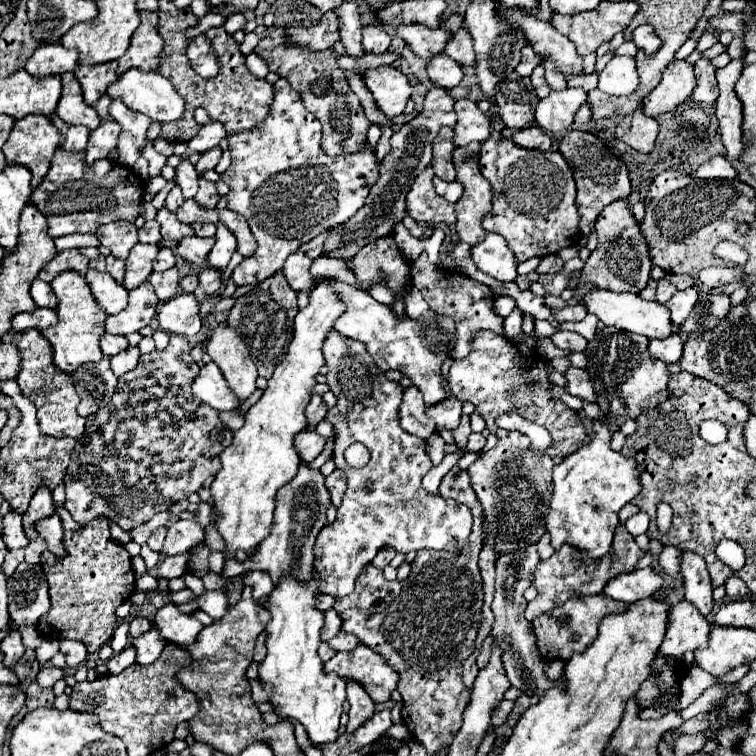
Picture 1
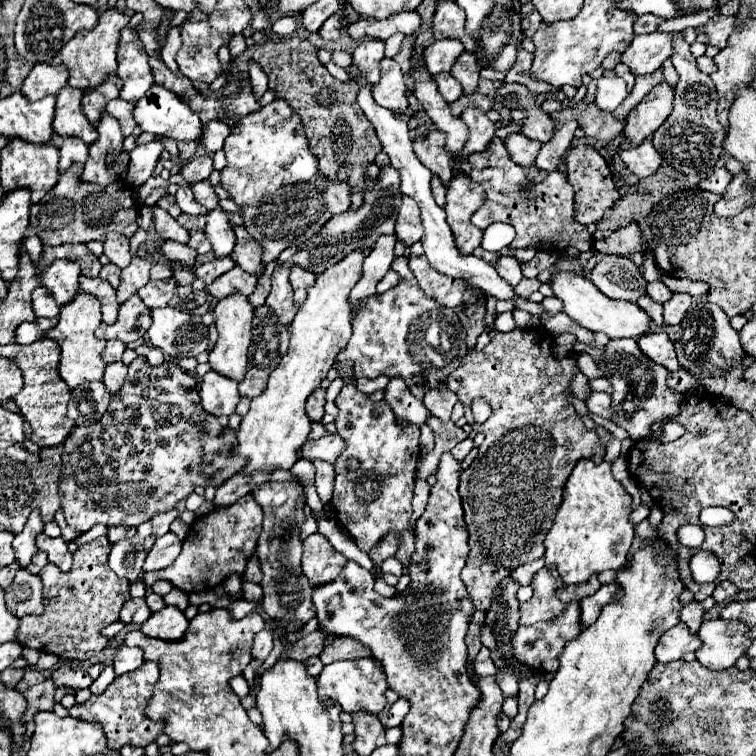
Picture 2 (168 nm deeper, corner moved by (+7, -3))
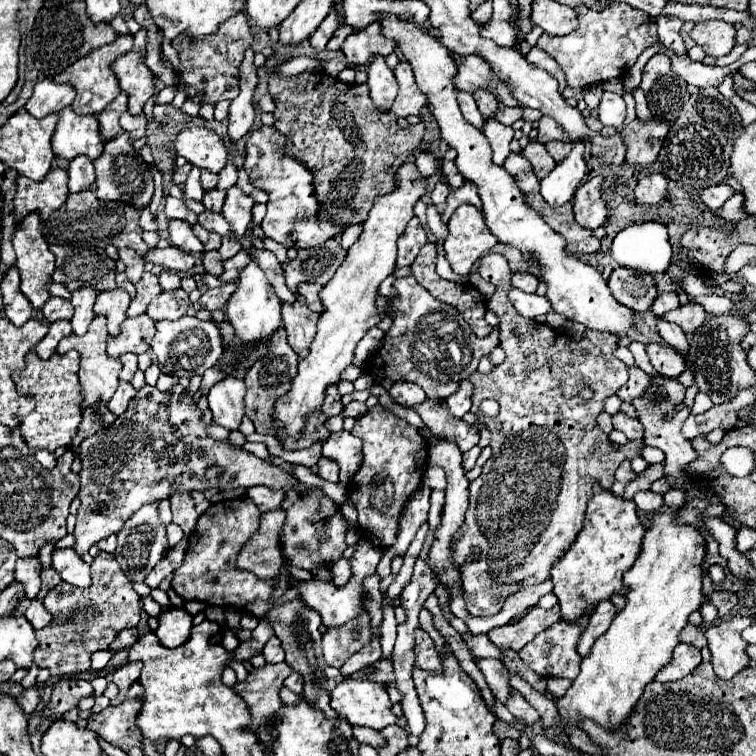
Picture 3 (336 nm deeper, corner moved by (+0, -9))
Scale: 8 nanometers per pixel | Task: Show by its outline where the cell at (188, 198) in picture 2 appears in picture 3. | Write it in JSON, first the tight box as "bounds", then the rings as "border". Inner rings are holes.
{"bounds":[199,211,231,237],"border":[[[205,211],[199,215],[199,225],[205,227],[207,231],[215,231],[223,237],[229,237],[231,235],[231,225],[227,225],[227,219],[219,213],[213,213],[213,211]]]}

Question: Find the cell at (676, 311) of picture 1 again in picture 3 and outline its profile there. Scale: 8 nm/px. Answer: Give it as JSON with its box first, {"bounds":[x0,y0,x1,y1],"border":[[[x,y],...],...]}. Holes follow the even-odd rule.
{"bounds":[663,303,707,333],"border":[[[687,303],[687,305],[677,307],[671,313],[663,315],[665,321],[679,325],[685,333],[693,333],[697,327],[701,327],[705,323],[705,317],[707,317],[707,313],[705,313],[703,305],[697,305],[697,303]]]}

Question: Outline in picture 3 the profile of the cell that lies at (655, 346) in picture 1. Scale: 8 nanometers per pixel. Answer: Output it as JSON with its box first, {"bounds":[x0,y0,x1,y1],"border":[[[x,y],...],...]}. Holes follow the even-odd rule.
{"bounds":[647,343,685,379],"border":[[[649,343],[647,345],[647,355],[651,365],[669,379],[677,379],[685,371],[685,359],[669,345],[659,345],[659,343]]]}

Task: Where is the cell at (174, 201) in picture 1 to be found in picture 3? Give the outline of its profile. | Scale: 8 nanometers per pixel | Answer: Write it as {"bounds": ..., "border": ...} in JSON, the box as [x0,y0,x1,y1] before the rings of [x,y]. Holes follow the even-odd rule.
{"bounds":[165,197,191,219],"border":[[[167,197],[167,203],[165,203],[165,215],[167,215],[167,219],[187,219],[189,213],[191,213],[191,209],[181,199]]]}

